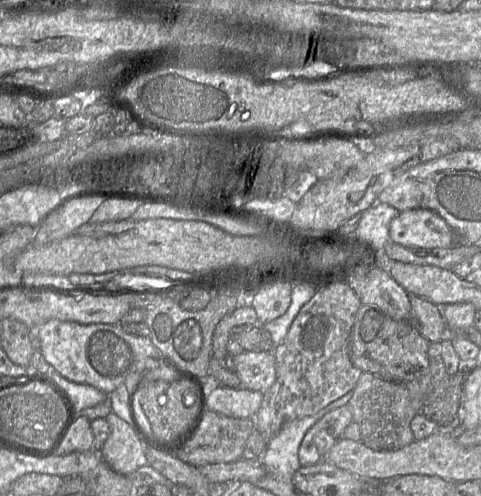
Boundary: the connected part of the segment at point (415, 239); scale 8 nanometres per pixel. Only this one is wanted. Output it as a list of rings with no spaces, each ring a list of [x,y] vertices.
[[[418,208],[401,211],[389,225],[390,240],[404,247],[450,248],[456,235],[436,212]]]

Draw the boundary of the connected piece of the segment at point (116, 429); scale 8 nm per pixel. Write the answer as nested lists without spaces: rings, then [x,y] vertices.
[[[113,412],[105,420],[109,425],[109,435],[101,448],[105,462],[122,475],[147,465],[144,443],[136,430]]]

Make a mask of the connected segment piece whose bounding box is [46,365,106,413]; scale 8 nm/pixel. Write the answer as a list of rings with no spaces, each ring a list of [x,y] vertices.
[[[51,365],[46,377],[54,381],[69,397],[76,411],[94,407],[103,402],[106,394],[99,389],[83,383],[71,381],[59,374]]]

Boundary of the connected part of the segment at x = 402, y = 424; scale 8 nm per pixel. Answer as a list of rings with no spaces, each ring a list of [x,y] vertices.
[[[429,342],[429,367],[427,372],[417,379],[392,382],[368,372],[361,373],[347,406],[352,413],[352,420],[360,427],[361,441],[367,447],[376,451],[391,451],[403,448],[415,440],[410,423],[415,415],[421,412],[434,389],[447,376],[440,349],[440,342]]]

